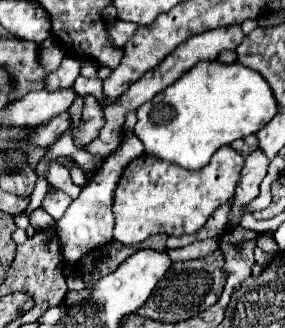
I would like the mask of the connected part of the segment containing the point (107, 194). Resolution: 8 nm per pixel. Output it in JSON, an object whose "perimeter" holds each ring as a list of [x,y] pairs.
{"perimeter":[[[133,134],[125,136],[119,150],[115,154],[107,156],[107,160],[97,168],[97,172],[93,172],[93,176],[89,176],[81,194],[71,202],[71,206],[67,208],[63,218],[57,222],[57,238],[61,244],[61,254],[67,264],[75,264],[87,252],[91,252],[97,246],[107,244],[113,238],[113,212],[111,212],[113,194],[115,194],[117,182],[119,182],[125,166],[141,154],[143,154],[141,140],[135,138]]]}

